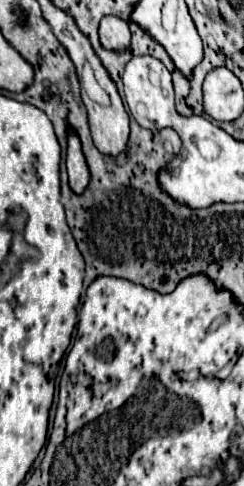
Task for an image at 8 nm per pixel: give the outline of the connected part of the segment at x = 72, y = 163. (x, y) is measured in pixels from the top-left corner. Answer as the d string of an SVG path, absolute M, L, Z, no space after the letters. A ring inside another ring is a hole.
M73 129L67 131L67 173L69 173L69 187L77 195L81 195L81 191L89 187L89 167L81 151L81 141Z

